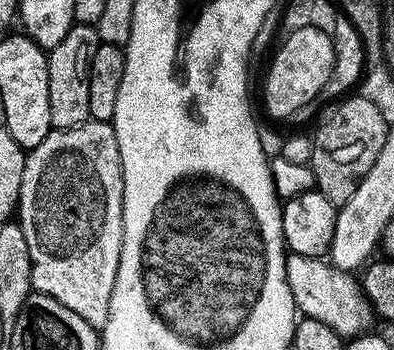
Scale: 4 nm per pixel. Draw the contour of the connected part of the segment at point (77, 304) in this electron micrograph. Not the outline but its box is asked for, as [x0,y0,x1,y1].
[18,119,124,329]

